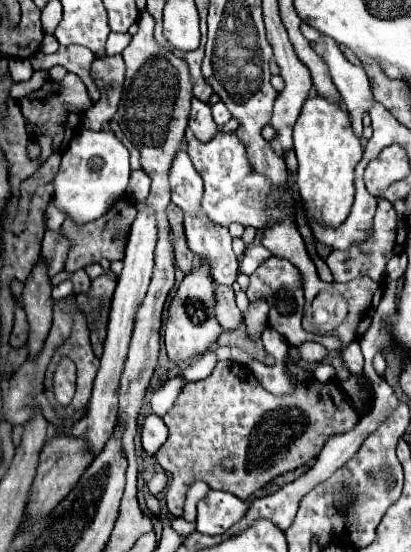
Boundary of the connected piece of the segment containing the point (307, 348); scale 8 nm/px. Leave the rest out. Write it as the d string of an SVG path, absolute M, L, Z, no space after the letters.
M305 342L297 347L301 359L310 363L322 363L328 360L328 351L319 343Z

